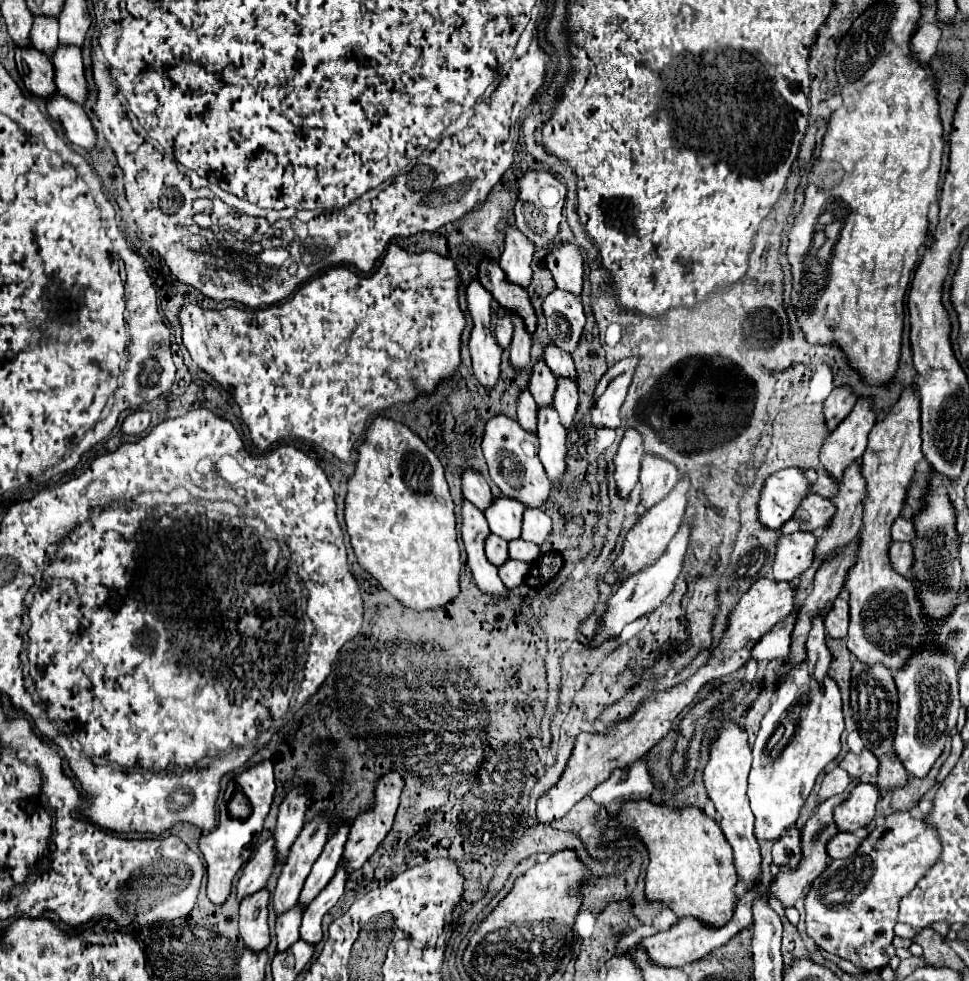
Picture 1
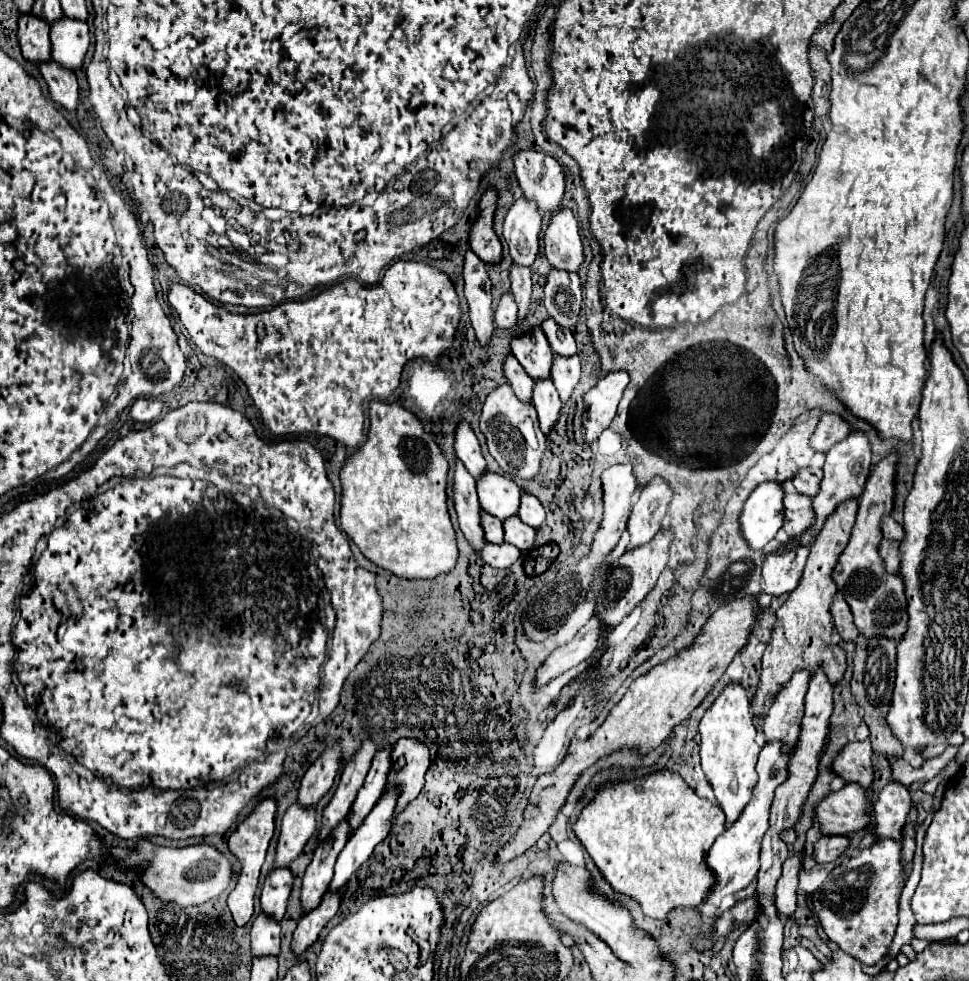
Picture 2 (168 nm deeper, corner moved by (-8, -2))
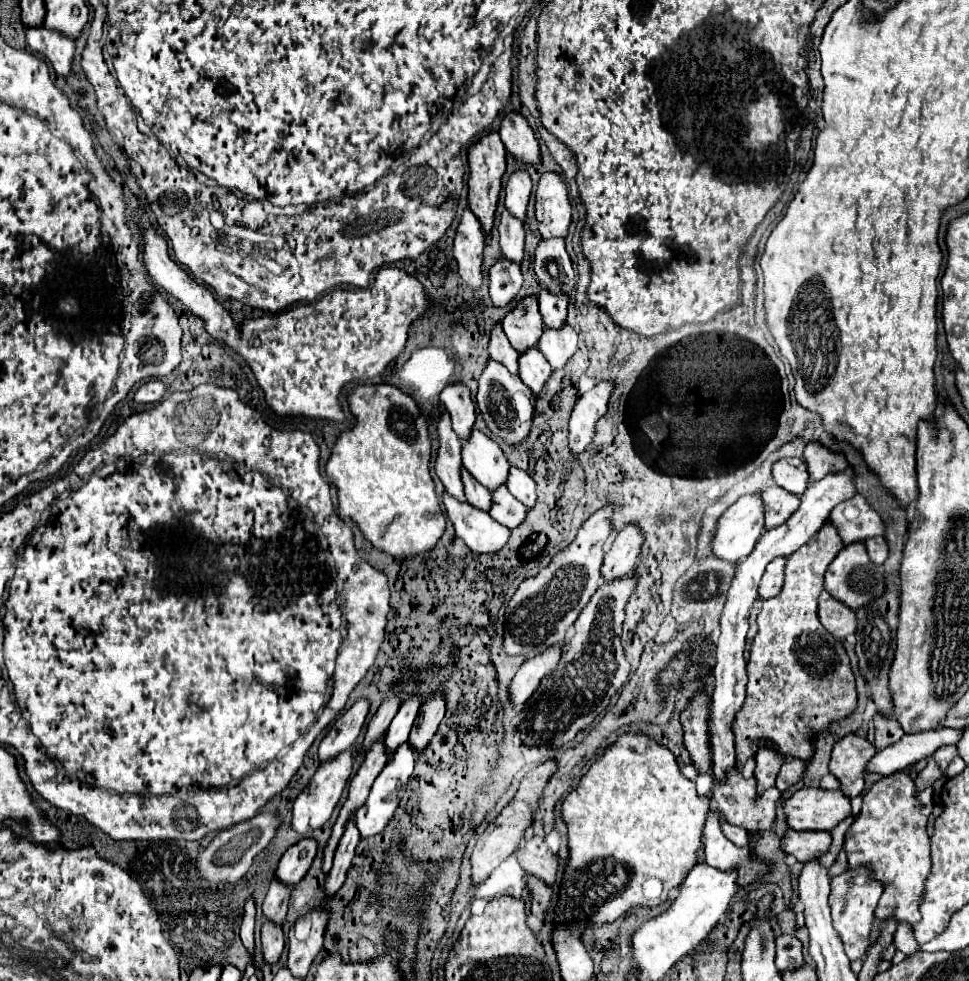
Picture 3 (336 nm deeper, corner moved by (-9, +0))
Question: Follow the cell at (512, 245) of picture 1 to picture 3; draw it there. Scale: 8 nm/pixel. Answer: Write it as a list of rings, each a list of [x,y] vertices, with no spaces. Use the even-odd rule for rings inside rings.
[[[516,170],[508,178],[508,184],[506,184],[504,192],[506,192],[508,210],[512,210],[512,214],[516,214],[516,218],[520,218],[524,222],[526,220],[528,198],[530,198],[530,192],[532,192],[530,174],[526,170]]]

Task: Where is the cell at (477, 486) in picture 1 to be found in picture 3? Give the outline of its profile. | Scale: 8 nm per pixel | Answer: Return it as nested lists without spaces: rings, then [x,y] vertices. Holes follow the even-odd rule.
[[[462,382],[450,384],[442,390],[440,400],[444,402],[444,406],[448,408],[448,412],[452,416],[454,432],[460,438],[466,438],[470,434],[472,426],[474,426],[474,420],[476,420],[476,408],[474,408],[474,402],[472,402],[470,388]]]

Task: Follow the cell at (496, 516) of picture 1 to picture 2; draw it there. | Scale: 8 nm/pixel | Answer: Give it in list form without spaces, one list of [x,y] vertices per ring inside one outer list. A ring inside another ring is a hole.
[[[487,472],[477,484],[477,494],[483,512],[499,518],[501,522],[517,516],[521,504],[521,490],[517,482],[509,476],[499,476]]]

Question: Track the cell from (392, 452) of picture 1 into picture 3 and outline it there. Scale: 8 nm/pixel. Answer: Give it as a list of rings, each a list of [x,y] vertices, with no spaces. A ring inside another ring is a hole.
[[[358,384],[346,400],[356,422],[336,438],[324,468],[326,480],[332,482],[338,492],[338,514],[348,522],[356,522],[364,538],[388,554],[408,558],[432,550],[444,534],[446,516],[430,478],[430,434],[420,408],[408,394],[392,384]]]

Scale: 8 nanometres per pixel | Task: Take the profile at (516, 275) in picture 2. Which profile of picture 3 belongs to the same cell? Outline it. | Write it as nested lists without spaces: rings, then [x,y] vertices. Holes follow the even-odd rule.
[[[506,208],[500,214],[500,248],[502,254],[512,258],[512,262],[522,262],[524,260],[524,228],[522,222],[512,216]]]

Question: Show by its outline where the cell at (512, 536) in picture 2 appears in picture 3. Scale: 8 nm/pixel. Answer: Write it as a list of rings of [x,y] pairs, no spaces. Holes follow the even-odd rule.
[[[500,484],[496,490],[492,490],[490,514],[500,524],[514,530],[526,518],[526,506],[522,502],[516,502],[516,498],[512,498],[512,494],[508,494],[508,488],[504,484]]]

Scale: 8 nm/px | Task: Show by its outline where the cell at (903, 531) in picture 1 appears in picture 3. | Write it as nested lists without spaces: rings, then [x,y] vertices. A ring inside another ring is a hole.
[[[860,494],[834,506],[834,510],[830,512],[830,520],[844,544],[854,544],[862,542],[864,538],[884,534],[884,524],[878,512],[874,512]]]

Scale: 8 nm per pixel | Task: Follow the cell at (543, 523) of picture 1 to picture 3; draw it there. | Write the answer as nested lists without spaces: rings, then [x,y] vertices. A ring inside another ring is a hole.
[[[510,466],[506,486],[514,498],[518,498],[526,508],[532,508],[536,504],[536,484],[528,476],[528,472],[520,470],[518,466]]]

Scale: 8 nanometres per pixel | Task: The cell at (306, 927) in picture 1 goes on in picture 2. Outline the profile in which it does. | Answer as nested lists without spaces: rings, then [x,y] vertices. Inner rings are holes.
[[[397,790],[383,794],[383,798],[369,812],[367,820],[363,820],[363,828],[359,828],[359,832],[355,832],[355,836],[351,836],[351,840],[345,844],[337,858],[335,876],[329,884],[329,892],[337,894],[343,886],[347,886],[351,876],[357,874],[357,870],[361,868],[361,864],[367,862],[373,848],[389,834],[389,830],[393,828],[391,816],[395,810],[397,796]]]

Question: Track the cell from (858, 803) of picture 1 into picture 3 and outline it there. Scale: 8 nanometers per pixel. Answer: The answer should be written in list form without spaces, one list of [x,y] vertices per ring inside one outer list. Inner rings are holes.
[[[800,788],[784,802],[786,824],[792,830],[832,830],[850,814],[850,800],[840,790],[822,788]]]

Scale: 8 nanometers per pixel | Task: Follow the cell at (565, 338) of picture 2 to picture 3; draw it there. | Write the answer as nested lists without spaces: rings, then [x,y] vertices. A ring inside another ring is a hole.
[[[544,288],[538,298],[540,298],[540,314],[544,318],[544,324],[546,326],[562,326],[566,322],[568,296],[554,294],[548,288]]]

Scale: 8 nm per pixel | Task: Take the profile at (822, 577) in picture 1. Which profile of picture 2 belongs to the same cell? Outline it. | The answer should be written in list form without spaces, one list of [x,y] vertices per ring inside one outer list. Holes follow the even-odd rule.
[[[797,670],[789,682],[777,692],[763,724],[765,740],[787,740],[787,744],[795,744],[801,732],[803,718],[803,698],[807,694],[807,684],[811,674],[805,670]]]

